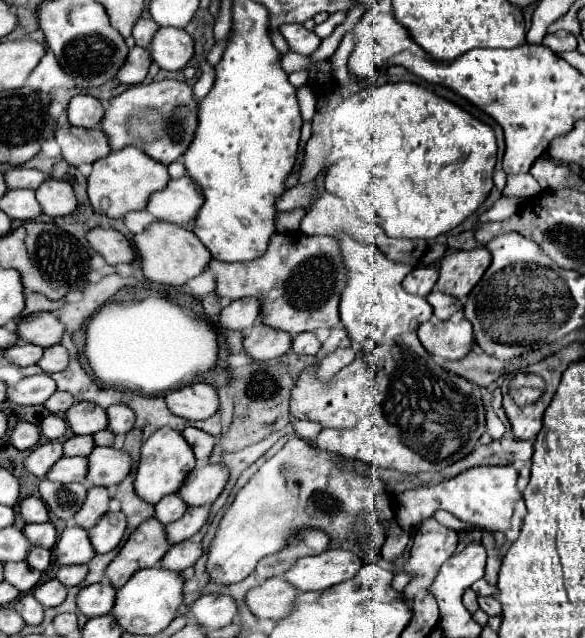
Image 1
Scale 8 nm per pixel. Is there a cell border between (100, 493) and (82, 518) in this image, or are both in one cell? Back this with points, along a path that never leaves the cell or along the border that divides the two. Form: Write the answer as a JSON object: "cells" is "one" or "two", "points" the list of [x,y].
{"cells":"one","points":[[87,505]]}

